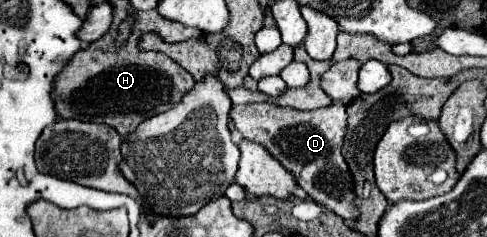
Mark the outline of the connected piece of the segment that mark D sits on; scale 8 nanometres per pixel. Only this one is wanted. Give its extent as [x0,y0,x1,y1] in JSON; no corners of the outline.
[230,103,358,221]

